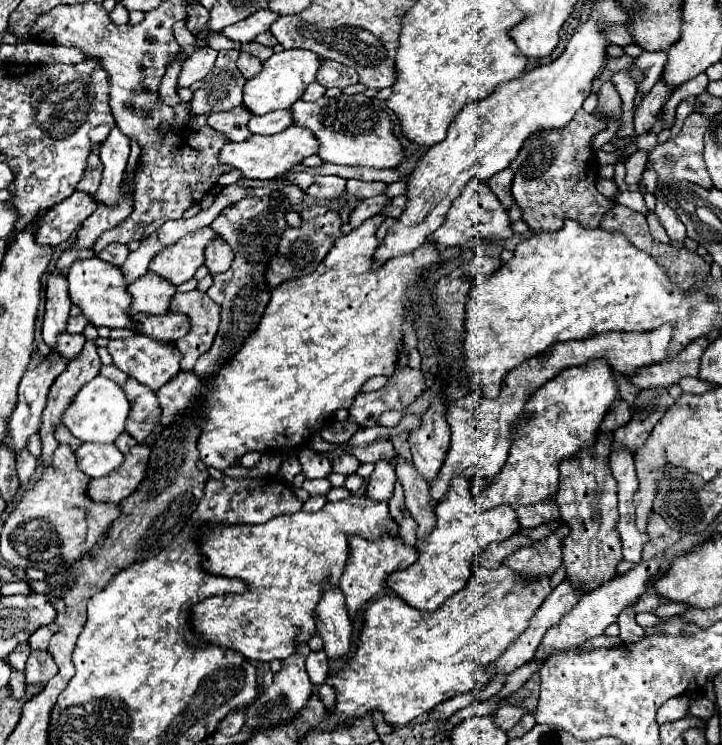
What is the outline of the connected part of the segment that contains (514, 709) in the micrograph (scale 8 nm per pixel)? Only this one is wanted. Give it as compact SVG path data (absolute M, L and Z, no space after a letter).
M503 705L495 711L495 721L499 721L499 725L503 725L503 729L511 729L527 711L521 705Z

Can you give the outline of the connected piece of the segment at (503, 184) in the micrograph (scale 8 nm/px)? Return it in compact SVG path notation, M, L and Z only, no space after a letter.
M503 169L503 173L497 173L495 177L491 177L487 183L491 187L491 191L499 197L501 205L505 207L505 211L509 213L511 221L521 219L521 209L515 205L513 195L511 195L511 181L513 181L513 171Z

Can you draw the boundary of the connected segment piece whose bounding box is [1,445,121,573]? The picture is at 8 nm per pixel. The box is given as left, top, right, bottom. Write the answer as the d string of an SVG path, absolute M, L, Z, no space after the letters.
M59 445L53 463L45 467L41 479L25 491L23 499L15 505L1 529L1 557L19 569L41 569L51 573L51 565L71 567L93 545L107 535L111 521L121 515L121 507L115 503L95 503L87 495L87 477L75 461L75 453L69 445Z

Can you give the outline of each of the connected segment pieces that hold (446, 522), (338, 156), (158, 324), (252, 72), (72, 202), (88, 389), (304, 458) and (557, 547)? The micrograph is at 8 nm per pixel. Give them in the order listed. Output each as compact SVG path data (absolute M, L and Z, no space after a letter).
M461 476L451 480L451 489L437 507L434 510L437 525L433 533L425 541L417 543L417 547L421 547L419 559L411 567L395 571L387 579L389 589L393 589L411 607L421 611L435 611L449 597L459 593L471 579L471 565L475 561L475 555L481 553L493 541L509 539L519 529L517 513L511 505L501 505L497 509L483 511L475 503L473 489L470 493L470 481Z
M363 93L321 97L319 101L313 103L297 101L295 105L291 105L291 113L297 125L303 125L315 133L315 137L321 143L317 155L325 163L391 169L399 167L407 157L401 141L393 133L393 121L389 117L389 111Z
M165 313L165 315L133 315L139 319L141 327L137 331L147 333L149 337L159 337L161 341L177 341L185 337L191 329L191 321L183 313Z
M241 53L241 57L237 59L237 67L239 67L239 71L243 73L245 79L255 77L255 75L259 75L263 71L261 61L257 57L253 57L253 55L247 55L247 53Z
M73 191L67 199L51 207L37 231L37 241L45 245L61 245L71 239L71 235L79 229L79 225L97 209L97 201L83 193L83 191Z
M97 375L81 387L81 391L73 399L71 407L65 411L63 423L81 441L115 443L115 439L125 431L125 421L129 417L129 411L131 411L131 403L125 397L123 389L117 383L113 383L111 379Z
M307 448L298 455L299 462L303 465L303 473L307 479L325 478L332 473L332 464L329 459L321 459L317 451Z
M561 523L561 527L555 533L515 551L503 563L527 579L539 575L553 575L555 569L561 565L561 541L567 535L569 535L569 527Z

